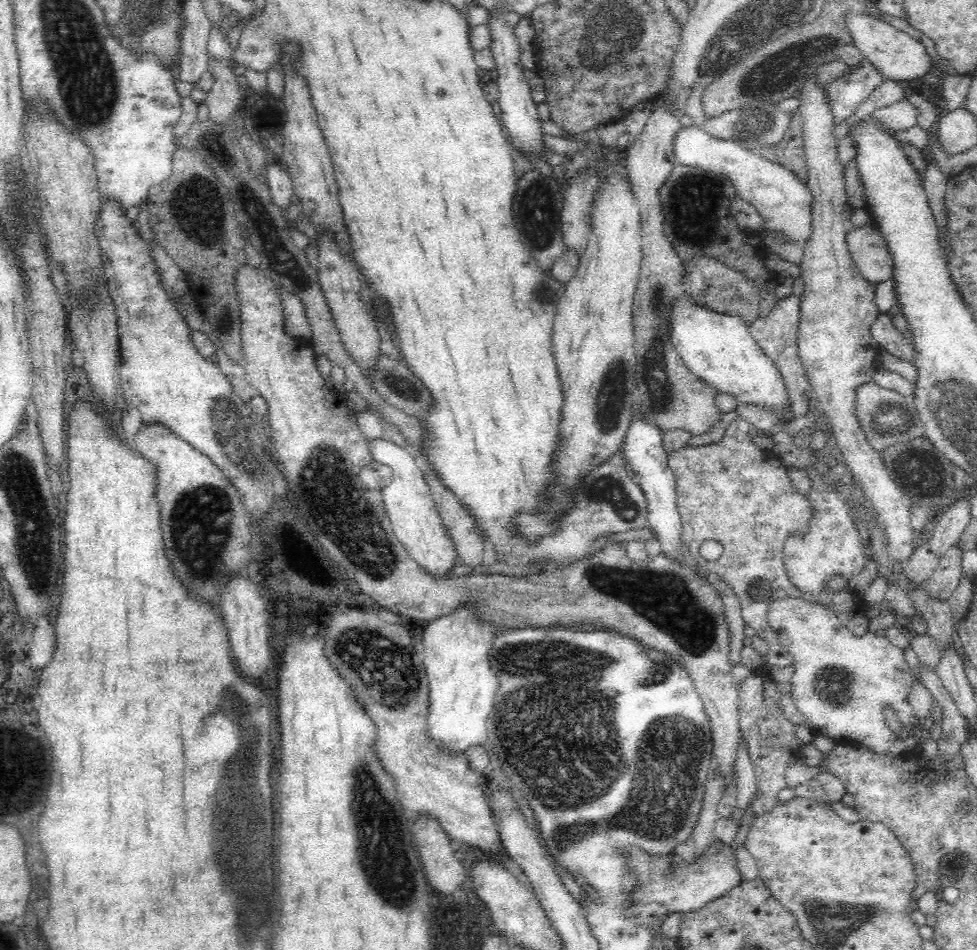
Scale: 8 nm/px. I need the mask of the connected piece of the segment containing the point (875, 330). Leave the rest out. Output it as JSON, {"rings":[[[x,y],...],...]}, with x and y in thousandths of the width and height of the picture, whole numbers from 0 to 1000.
{"rings":[[[901,329],[890,344],[890,352],[903,367],[911,373],[927,379],[934,384],[939,371],[932,357],[923,355],[923,351],[915,344],[913,335],[907,329]]]}

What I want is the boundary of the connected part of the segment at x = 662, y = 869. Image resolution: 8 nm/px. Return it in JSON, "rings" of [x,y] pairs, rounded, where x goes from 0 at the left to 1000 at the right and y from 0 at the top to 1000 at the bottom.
{"rings":[[[731,881],[727,884],[725,893],[716,901],[710,901],[710,907],[705,911],[700,908],[690,896],[680,900],[663,899],[652,891],[647,891],[643,895],[643,911],[645,911],[643,915],[649,917],[653,925],[649,931],[649,937],[645,939],[647,942],[645,948],[649,952],[650,949],[657,949],[657,952],[676,949],[678,957],[684,961],[714,958],[758,929],[752,897],[747,889],[733,887]]]}

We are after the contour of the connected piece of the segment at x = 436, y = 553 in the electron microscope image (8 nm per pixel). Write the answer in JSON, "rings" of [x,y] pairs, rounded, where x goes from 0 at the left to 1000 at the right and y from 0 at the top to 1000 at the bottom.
{"rings":[[[393,460],[378,464],[377,472],[383,485],[397,491],[401,496],[401,507],[398,507],[390,519],[402,559],[408,569],[418,583],[444,607],[464,604],[461,600],[465,592],[469,591],[468,581],[463,567],[452,553],[440,514],[435,507],[433,489],[429,481],[422,481],[408,468],[395,464]]]}

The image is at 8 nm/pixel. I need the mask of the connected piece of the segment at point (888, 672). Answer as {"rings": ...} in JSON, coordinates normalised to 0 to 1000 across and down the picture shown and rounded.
{"rings":[[[817,629],[792,633],[786,638],[784,652],[794,664],[796,675],[812,691],[809,733],[833,776],[843,775],[860,784],[883,783],[899,794],[906,794],[919,778],[919,771],[913,769],[907,762],[905,743],[910,743],[918,752],[922,763],[931,762],[934,756],[929,739],[934,708],[925,693],[924,683],[895,666],[874,669],[854,644],[837,634]]]}

